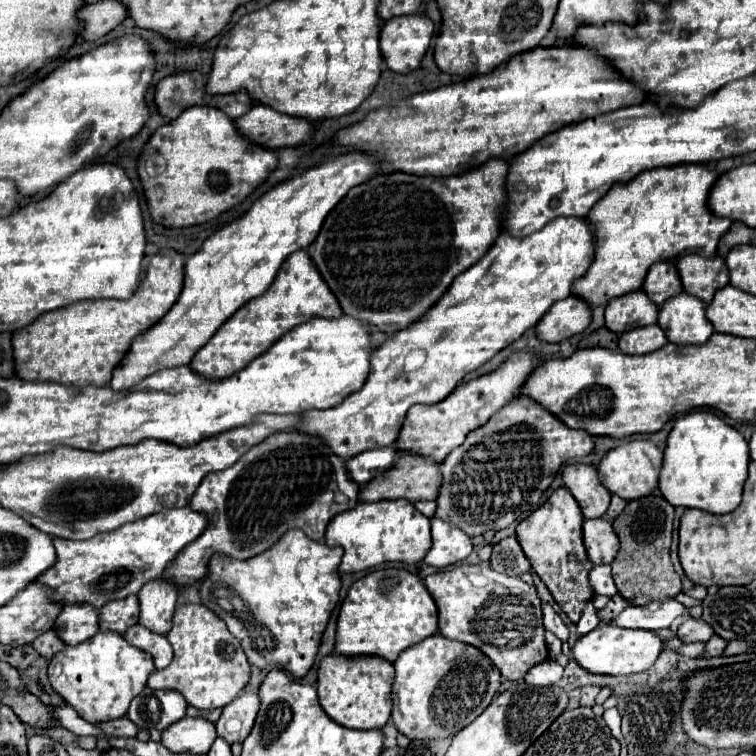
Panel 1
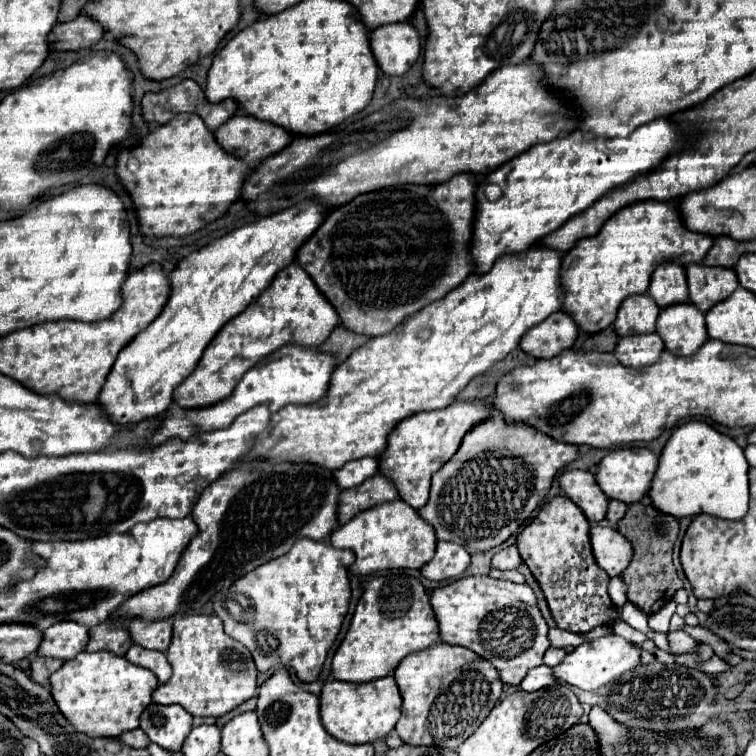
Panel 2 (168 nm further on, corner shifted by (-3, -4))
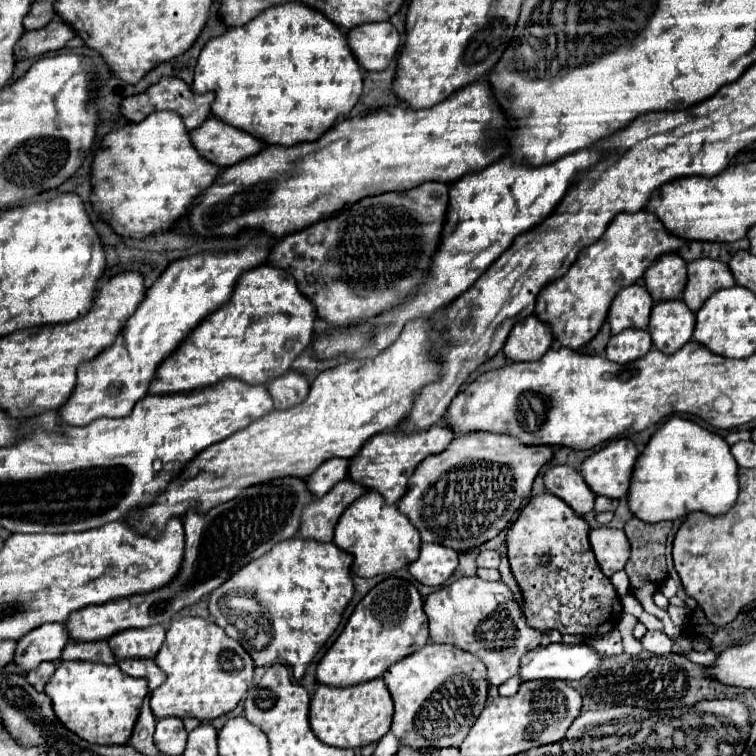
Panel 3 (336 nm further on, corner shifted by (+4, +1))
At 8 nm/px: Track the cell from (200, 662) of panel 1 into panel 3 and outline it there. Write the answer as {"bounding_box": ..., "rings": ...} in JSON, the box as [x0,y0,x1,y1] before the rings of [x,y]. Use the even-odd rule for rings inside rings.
{"bounding_box":[150,617,254,721],"rings":[[[202,617],[172,619],[170,627],[166,631],[166,641],[156,655],[156,663],[166,673],[166,681],[150,693],[150,707],[156,715],[156,719],[162,719],[166,715],[176,715],[180,719],[196,717],[200,721],[216,719],[216,717],[232,711],[238,705],[238,701],[244,697],[244,693],[252,685],[252,673],[254,673],[254,663],[252,663],[248,651],[238,641],[230,639],[224,633],[224,629],[220,629],[216,623],[206,621]]]}

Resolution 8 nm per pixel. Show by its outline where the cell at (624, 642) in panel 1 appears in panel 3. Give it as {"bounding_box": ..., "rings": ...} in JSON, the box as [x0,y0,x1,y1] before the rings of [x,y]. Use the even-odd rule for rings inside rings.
{"bounding_box":[520,643,602,681],"rings":[[[552,643],[548,647],[538,647],[524,655],[520,663],[520,677],[524,681],[532,679],[564,679],[576,681],[586,673],[600,667],[602,655],[588,643]]]}

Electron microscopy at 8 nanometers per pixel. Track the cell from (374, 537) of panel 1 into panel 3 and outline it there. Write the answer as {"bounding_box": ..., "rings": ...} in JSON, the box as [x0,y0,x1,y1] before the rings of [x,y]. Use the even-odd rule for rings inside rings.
{"bounding_box":[334,491,420,577],"rings":[[[368,491],[356,503],[352,503],[340,517],[334,529],[334,545],[354,557],[352,571],[360,577],[374,577],[392,573],[414,563],[420,555],[420,533],[398,511],[396,505],[388,505],[380,493]]]}

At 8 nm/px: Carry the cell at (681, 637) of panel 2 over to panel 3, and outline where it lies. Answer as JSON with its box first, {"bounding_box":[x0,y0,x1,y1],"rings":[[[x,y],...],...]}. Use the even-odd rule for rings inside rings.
{"bounding_box":[642,631,672,655],"rings":[[[648,631],[642,637],[642,645],[654,655],[668,655],[672,651],[672,639],[664,631]]]}

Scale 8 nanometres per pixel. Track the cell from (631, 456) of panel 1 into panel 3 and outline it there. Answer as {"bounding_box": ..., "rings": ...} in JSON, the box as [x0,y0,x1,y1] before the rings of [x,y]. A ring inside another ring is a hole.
{"bounding_box":[580,439,640,499],"rings":[[[616,439],[594,455],[586,457],[580,473],[596,495],[622,499],[628,495],[632,469],[638,455],[640,453],[630,439]]]}

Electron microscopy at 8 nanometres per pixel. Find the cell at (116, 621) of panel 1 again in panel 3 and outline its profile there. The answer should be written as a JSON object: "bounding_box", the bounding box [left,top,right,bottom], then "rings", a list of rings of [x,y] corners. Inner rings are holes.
{"bounding_box":[62,641,116,663],"rings":[[[70,641],[62,651],[62,659],[80,659],[80,661],[100,661],[116,663],[116,655],[110,649],[108,641]]]}

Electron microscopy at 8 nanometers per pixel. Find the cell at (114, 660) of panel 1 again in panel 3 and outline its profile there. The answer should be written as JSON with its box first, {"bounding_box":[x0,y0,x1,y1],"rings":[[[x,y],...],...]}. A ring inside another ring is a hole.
{"bounding_box":[46,661,148,745],"rings":[[[60,661],[54,675],[46,683],[46,695],[52,699],[58,719],[78,737],[98,745],[124,745],[138,719],[144,697],[148,695],[146,679],[132,679],[120,667],[104,663]]]}

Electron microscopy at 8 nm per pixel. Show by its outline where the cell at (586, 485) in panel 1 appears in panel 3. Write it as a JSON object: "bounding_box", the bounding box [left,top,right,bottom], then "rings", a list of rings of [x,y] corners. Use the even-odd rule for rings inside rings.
{"bounding_box":[544,465,596,515],"rings":[[[554,465],[544,473],[546,489],[564,499],[578,515],[586,515],[594,509],[596,495],[586,485],[584,477],[570,465]]]}

